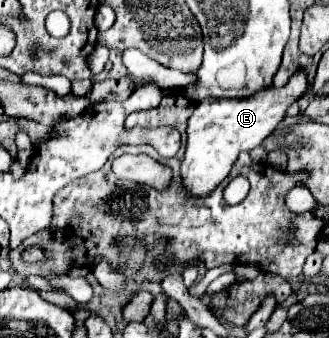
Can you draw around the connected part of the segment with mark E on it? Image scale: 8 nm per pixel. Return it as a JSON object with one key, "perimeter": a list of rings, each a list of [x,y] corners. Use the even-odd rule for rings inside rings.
{"perimeter":[[[298,70],[282,88],[268,86],[248,98],[208,98],[198,102],[194,114],[188,120],[188,146],[180,170],[186,190],[194,196],[210,194],[230,174],[238,154],[242,150],[250,152],[252,148],[260,146],[260,142],[284,120],[288,106],[298,102],[306,90],[308,76],[304,70]]]}

